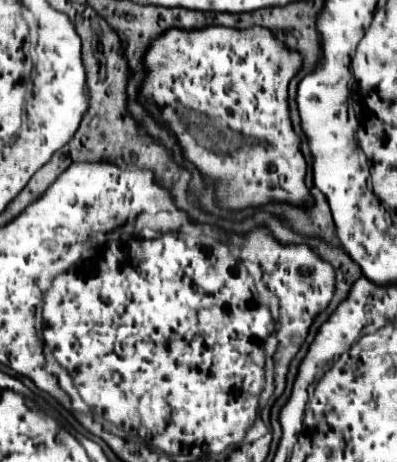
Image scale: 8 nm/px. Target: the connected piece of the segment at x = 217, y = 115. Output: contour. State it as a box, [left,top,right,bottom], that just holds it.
[141,27,311,209]

